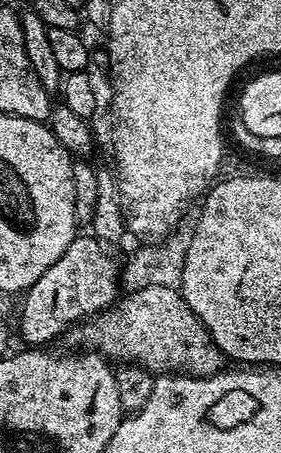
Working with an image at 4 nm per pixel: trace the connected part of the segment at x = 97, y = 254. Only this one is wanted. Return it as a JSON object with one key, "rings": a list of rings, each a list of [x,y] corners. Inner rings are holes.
{"rings":[[[76,236],[72,244],[64,248],[64,256],[60,256],[60,260],[56,260],[56,264],[52,264],[52,268],[25,291],[18,330],[27,347],[45,347],[50,344],[46,342],[64,333],[69,326],[77,327],[87,318],[109,309],[119,297],[119,263],[114,263],[113,256],[96,239],[82,237]]]}

